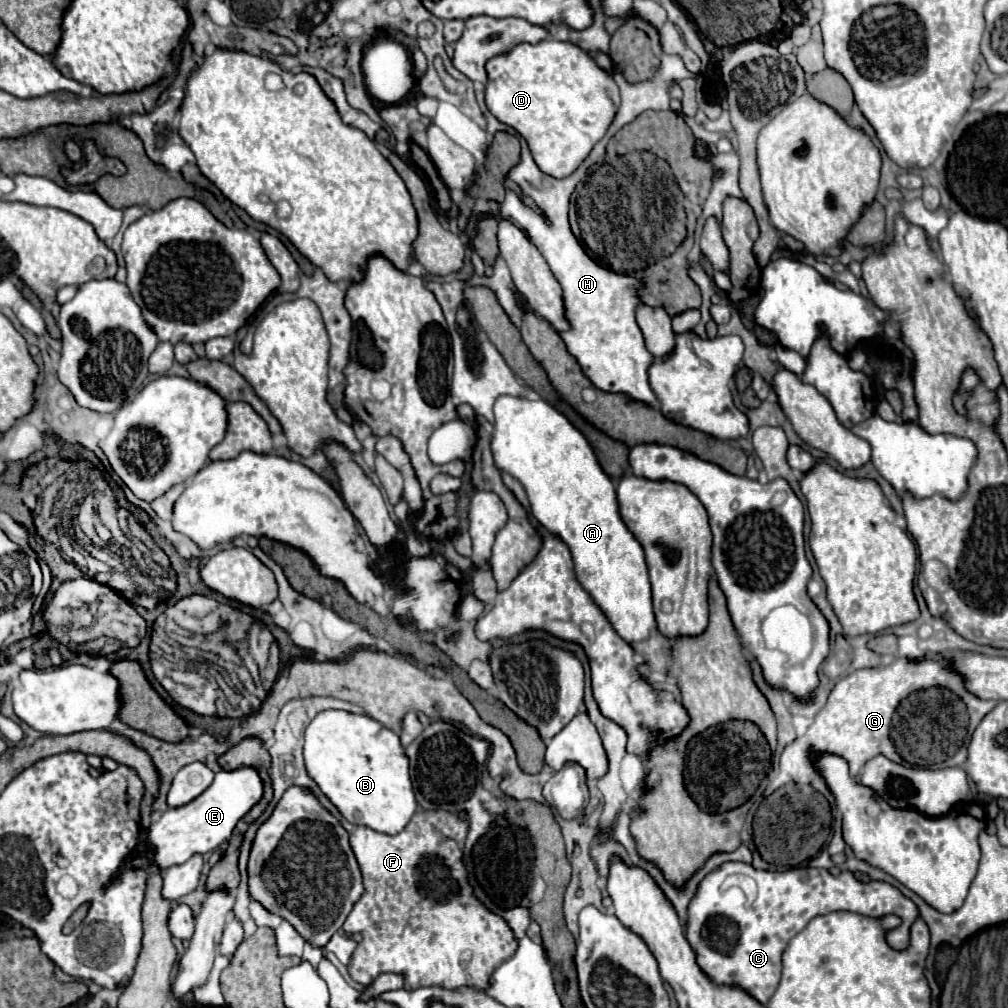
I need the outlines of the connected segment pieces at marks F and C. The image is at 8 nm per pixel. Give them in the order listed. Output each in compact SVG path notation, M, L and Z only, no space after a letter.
M423 812L415 814L411 818L411 822L403 828L403 832L399 832L397 836L387 836L387 834L381 834L381 832L375 832L371 828L365 828L365 826L355 826L355 830L351 832L351 848L353 848L353 854L359 862L359 868L361 868L361 874L363 874L363 884L365 884L365 892L363 896L357 900L355 908L351 910L351 914L347 916L345 924L343 924L343 930L347 934L355 934L359 932L363 938L349 962L349 974L353 976L353 980L357 980L359 984L371 984L373 980L381 973L402 973L405 974L405 988L417 988L417 986L427 986L427 984L439 984L443 988L455 988L455 986L473 986L473 988L487 988L489 984L489 978L491 978L491 972L501 966L507 958L511 958L515 954L515 948L517 948L517 942L515 942L515 936L511 932L511 928L507 928L505 920L493 912L489 912L471 892L471 886L467 884L467 872L465 872L465 866L461 862L461 850L457 846L457 842L449 840L449 838L443 838L441 832L437 832L433 826L421 822L425 820Z
M727 862L719 870L711 872L697 890L697 896L689 904L687 918L687 940L697 956L697 964L703 974L719 986L737 986L753 996L759 1004L767 1004L775 994L781 980L781 954L789 940L799 934L811 918L819 914L829 914L835 910L857 912L865 916L885 916L895 914L901 918L901 926L887 934L887 942L895 950L905 950L909 946L909 930L919 916L917 906L905 898L895 886L887 882L859 882L851 872L841 872L839 876L829 874L823 868L791 868L785 872L757 870L751 864Z

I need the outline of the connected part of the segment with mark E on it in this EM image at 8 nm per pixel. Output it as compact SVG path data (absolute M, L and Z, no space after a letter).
M255 768L217 772L211 788L207 788L203 796L197 796L191 804L185 804L183 808L169 808L157 820L153 820L149 828L143 828L137 848L127 858L127 862L133 858L143 858L145 862L149 862L149 858L153 858L157 868L163 872L171 866L187 862L193 854L213 852L221 842L225 842L231 836L239 818L245 816L255 802L259 802L261 794L263 794L263 784Z

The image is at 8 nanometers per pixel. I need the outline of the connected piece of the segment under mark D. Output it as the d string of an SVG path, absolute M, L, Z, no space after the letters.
M553 38L541 40L539 44L519 44L509 54L491 58L487 62L487 76L485 102L489 112L527 140L539 170L553 178L567 178L581 166L591 148L605 136L621 102L613 72L599 68L583 48Z

